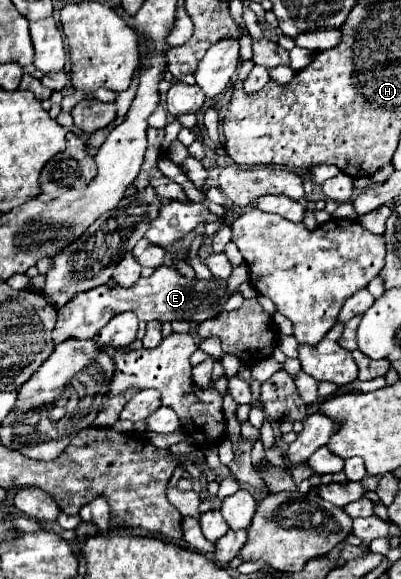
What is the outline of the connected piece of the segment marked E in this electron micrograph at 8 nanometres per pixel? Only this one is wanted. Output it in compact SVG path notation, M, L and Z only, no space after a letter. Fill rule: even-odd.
M158 266L152 276L140 277L136 286L132 286L132 288L96 286L92 290L76 294L66 306L62 306L58 310L58 322L56 322L56 328L52 330L54 344L64 342L64 338L80 338L80 340L94 338L96 332L112 316L126 312L126 310L136 312L138 320L142 320L142 322L150 322L150 320L204 322L208 318L214 318L220 312L220 308L224 306L224 302L228 300L228 296L232 294L230 290L222 290L206 280L188 280L178 270L174 270L170 266Z

